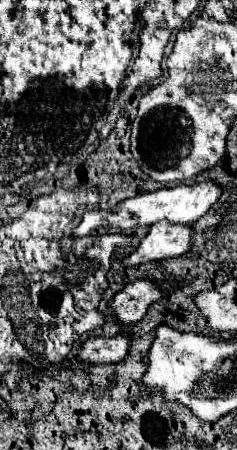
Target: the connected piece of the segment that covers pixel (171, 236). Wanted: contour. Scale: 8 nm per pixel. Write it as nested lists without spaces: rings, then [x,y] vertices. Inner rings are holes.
[[[159,222],[153,224],[139,242],[139,246],[119,258],[121,266],[139,266],[145,262],[155,262],[171,256],[181,256],[191,246],[191,226],[189,224],[171,224],[171,222]]]

